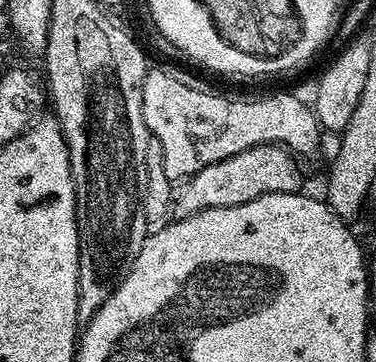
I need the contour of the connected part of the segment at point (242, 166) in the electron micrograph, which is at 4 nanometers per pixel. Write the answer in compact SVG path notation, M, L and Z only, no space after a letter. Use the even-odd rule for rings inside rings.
M261 144L232 158L212 162L212 166L204 166L204 170L200 170L189 180L181 181L173 189L173 211L179 217L184 217L193 212L202 212L205 208L240 206L244 202L252 202L252 198L273 192L297 192L303 187L302 172L297 163L299 161L290 149L283 148L281 144Z

